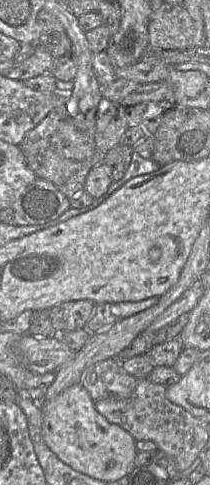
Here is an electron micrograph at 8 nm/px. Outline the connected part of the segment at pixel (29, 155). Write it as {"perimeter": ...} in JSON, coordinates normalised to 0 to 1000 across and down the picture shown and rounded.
{"perimeter":[[[286,192],[271,214],[224,239],[157,266],[124,272],[90,303],[124,328],[133,344],[167,357],[176,367],[248,375],[271,390],[329,410],[381,396],[405,394],[405,371],[429,351],[486,334],[486,322],[452,299],[457,249],[443,231],[405,241],[381,235],[371,204],[333,192]]]}

